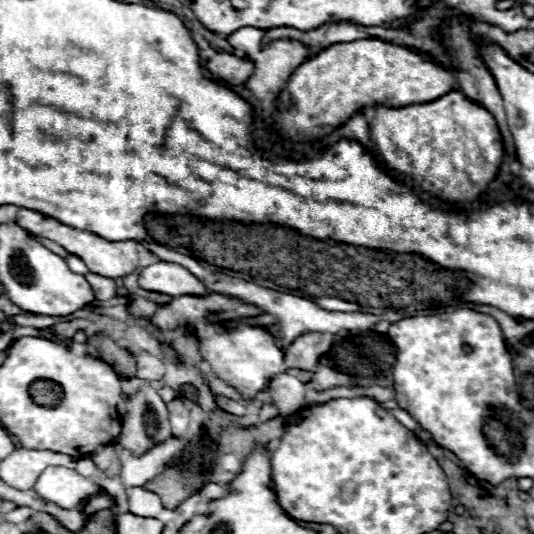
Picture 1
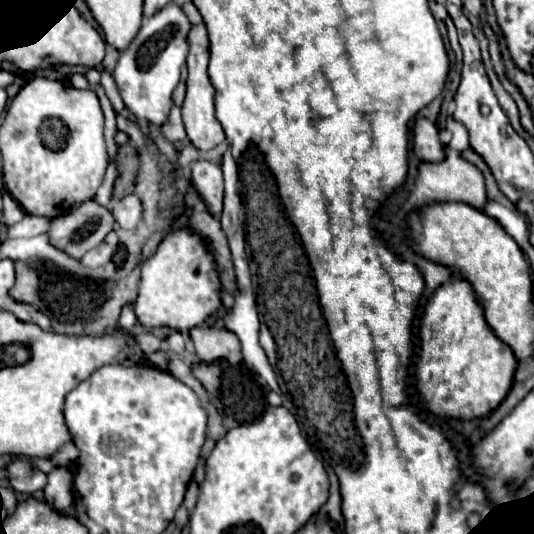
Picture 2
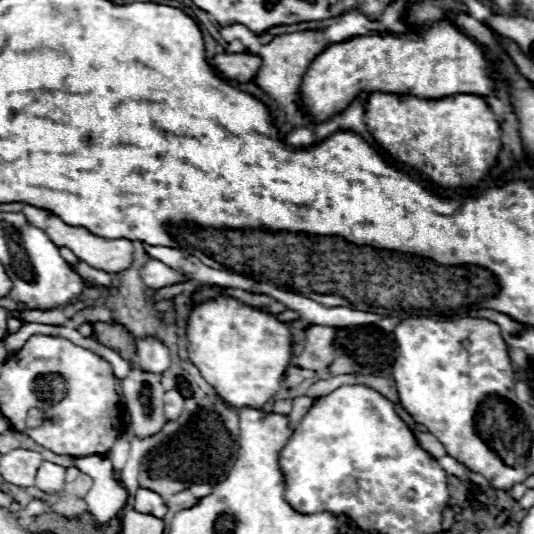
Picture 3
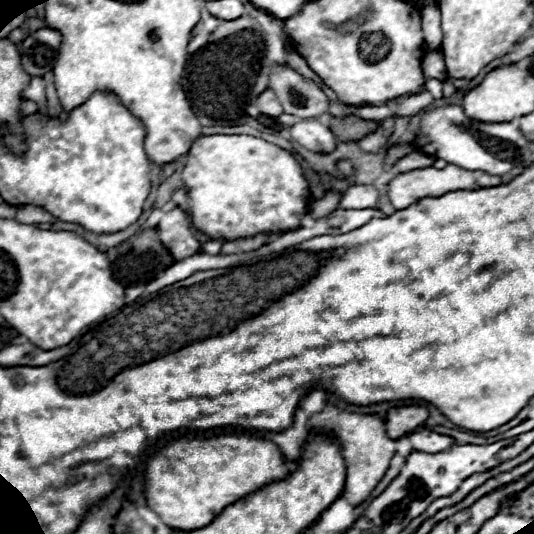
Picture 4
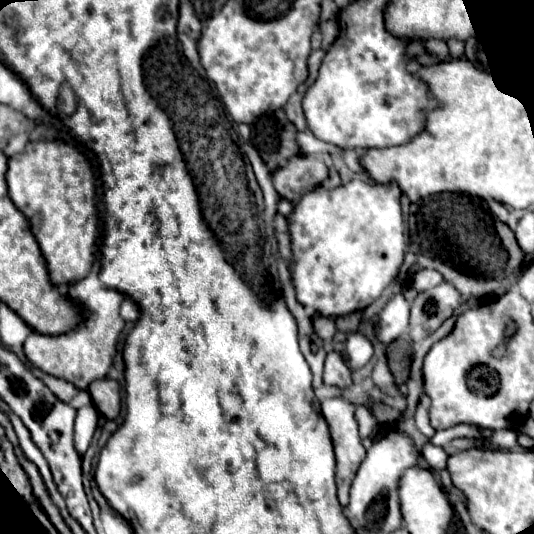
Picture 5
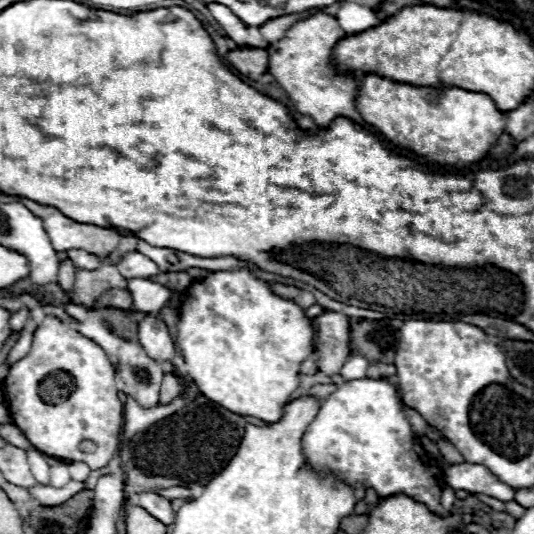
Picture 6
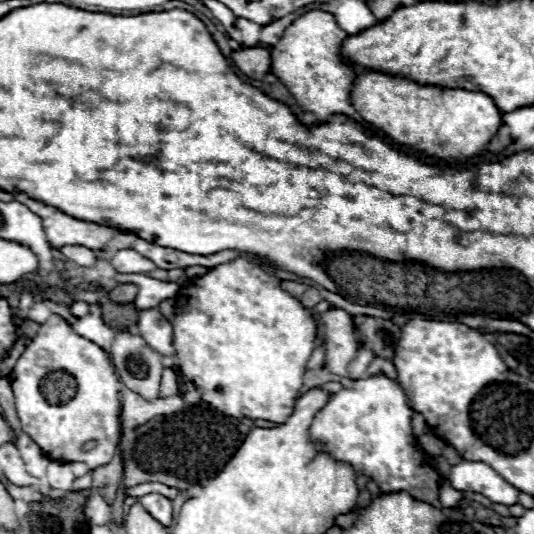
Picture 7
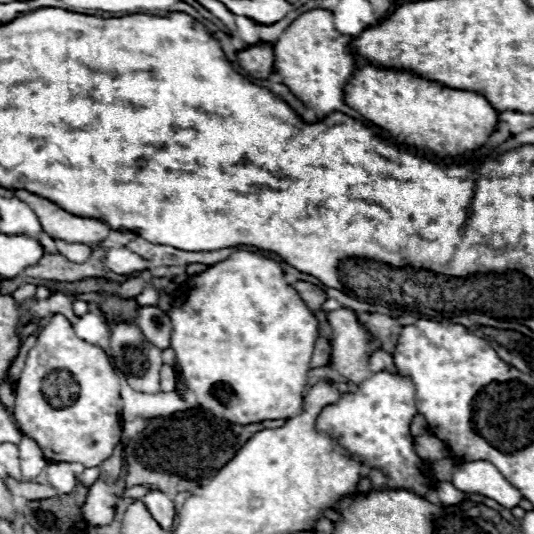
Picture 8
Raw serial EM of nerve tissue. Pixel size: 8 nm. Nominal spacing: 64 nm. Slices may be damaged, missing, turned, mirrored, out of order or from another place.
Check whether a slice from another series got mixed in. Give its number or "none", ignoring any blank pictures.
none

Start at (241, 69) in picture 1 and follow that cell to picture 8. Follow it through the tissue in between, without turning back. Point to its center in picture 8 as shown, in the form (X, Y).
(258, 61)

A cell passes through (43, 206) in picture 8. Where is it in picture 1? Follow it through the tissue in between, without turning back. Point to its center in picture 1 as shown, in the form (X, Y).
(112, 259)

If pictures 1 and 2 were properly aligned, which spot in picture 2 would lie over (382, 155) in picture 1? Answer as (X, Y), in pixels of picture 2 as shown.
(420, 314)

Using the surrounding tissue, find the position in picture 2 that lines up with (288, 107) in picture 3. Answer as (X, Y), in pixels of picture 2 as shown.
(417, 208)

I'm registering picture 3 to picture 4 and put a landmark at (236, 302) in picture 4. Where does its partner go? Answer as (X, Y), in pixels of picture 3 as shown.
(312, 256)

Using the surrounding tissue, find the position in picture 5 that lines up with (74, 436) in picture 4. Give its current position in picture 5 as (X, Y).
(105, 68)

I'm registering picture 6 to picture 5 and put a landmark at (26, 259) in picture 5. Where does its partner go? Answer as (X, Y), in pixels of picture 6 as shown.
(405, 69)

